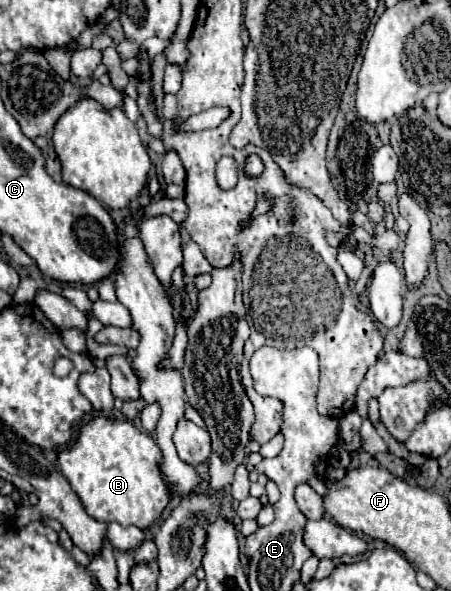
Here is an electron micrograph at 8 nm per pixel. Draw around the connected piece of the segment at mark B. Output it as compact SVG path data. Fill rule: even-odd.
M96 415L82 425L78 439L68 449L58 453L58 467L60 467L62 475L68 479L74 493L80 497L80 501L90 517L94 517L96 521L102 521L102 523L118 521L122 527L136 525L140 529L146 529L160 517L160 513L164 511L164 507L170 501L168 485L162 479L162 473L158 467L160 459L162 459L160 447L148 433L140 431L136 425L132 425L126 419Z

